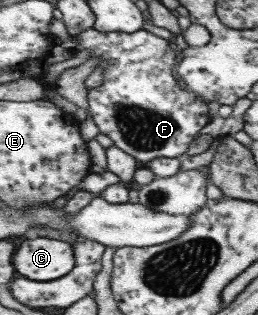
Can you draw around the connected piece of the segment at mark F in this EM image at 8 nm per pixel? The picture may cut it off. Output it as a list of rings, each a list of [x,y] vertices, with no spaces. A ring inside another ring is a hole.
[[[91,28],[72,38],[79,42],[73,48],[75,52],[89,50],[90,57],[99,57],[104,82],[88,92],[89,111],[99,132],[109,136],[117,148],[136,158],[141,165],[155,158],[177,158],[185,154],[197,132],[210,121],[209,108],[208,104],[196,96],[191,89],[181,88],[177,78],[173,76],[173,68],[177,60],[174,50],[169,47],[169,42],[143,29],[128,34],[101,33]]]

